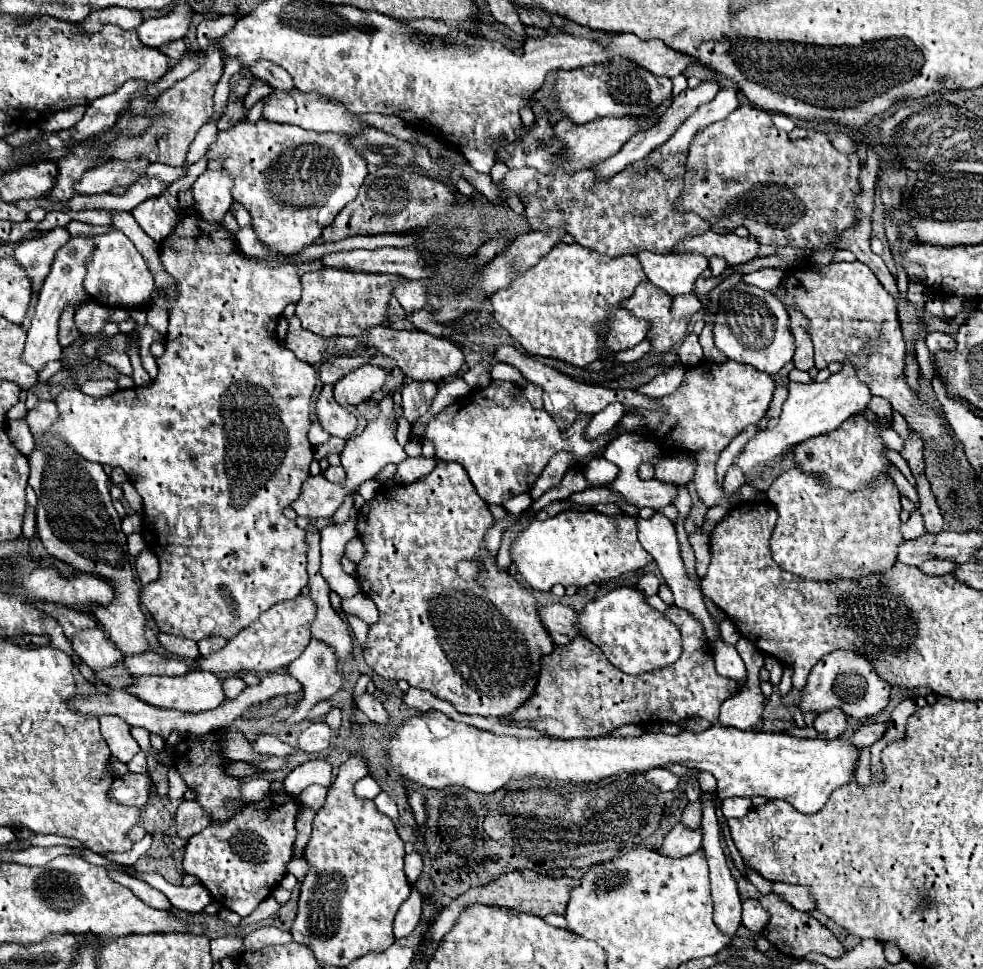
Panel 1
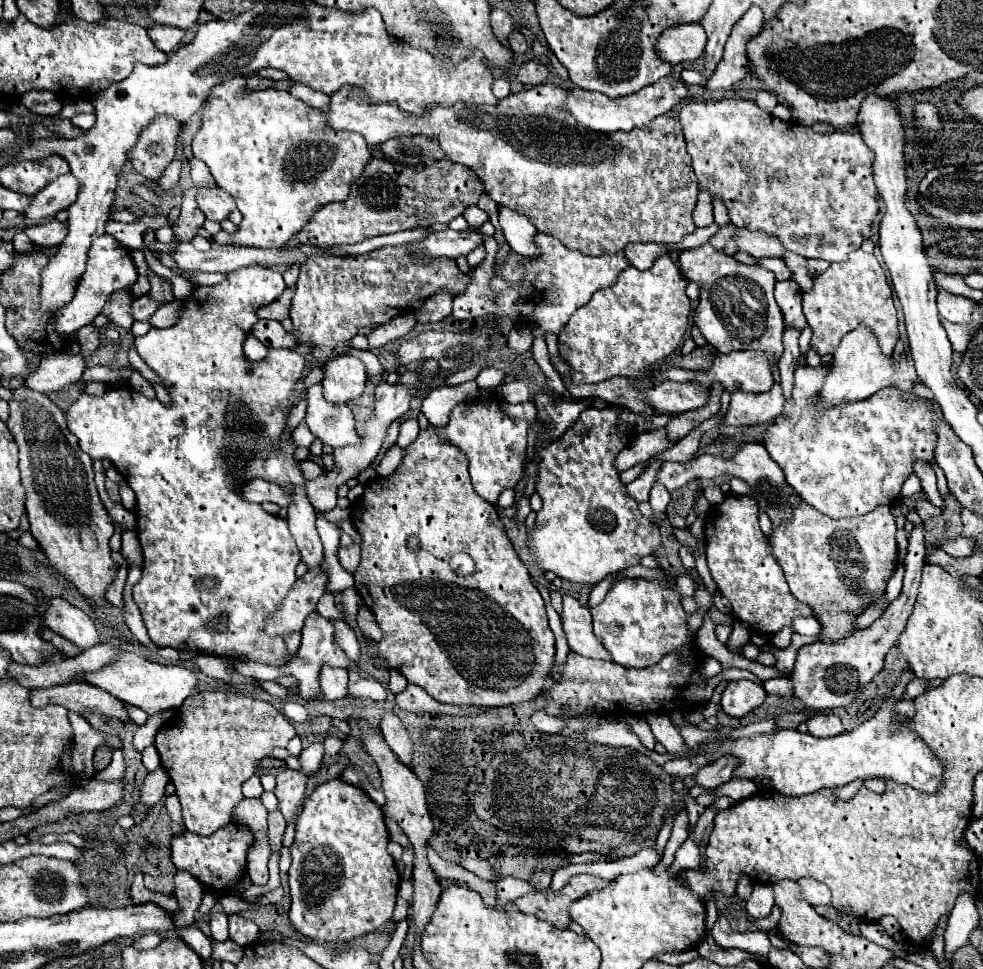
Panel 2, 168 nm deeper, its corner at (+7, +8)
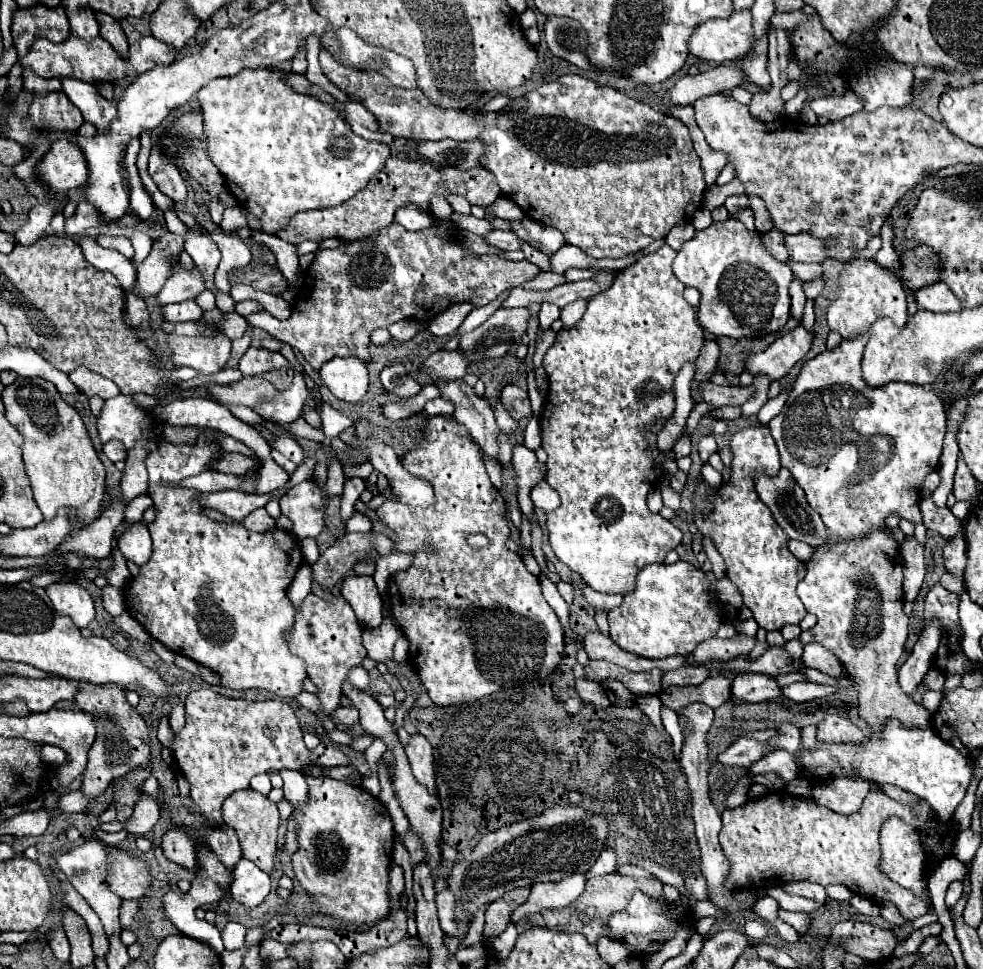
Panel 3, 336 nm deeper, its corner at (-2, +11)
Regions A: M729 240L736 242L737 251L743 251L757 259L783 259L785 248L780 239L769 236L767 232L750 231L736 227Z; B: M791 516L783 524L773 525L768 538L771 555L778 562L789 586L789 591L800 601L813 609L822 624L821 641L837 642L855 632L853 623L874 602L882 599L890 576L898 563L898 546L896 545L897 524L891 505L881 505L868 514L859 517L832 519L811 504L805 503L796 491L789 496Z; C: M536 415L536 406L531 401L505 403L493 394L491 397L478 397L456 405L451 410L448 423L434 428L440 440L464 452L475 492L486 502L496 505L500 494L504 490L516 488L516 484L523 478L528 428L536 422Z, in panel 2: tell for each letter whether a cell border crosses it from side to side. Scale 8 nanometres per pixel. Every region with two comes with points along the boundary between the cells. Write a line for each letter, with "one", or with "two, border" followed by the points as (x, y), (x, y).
A: one
B: one
C: one

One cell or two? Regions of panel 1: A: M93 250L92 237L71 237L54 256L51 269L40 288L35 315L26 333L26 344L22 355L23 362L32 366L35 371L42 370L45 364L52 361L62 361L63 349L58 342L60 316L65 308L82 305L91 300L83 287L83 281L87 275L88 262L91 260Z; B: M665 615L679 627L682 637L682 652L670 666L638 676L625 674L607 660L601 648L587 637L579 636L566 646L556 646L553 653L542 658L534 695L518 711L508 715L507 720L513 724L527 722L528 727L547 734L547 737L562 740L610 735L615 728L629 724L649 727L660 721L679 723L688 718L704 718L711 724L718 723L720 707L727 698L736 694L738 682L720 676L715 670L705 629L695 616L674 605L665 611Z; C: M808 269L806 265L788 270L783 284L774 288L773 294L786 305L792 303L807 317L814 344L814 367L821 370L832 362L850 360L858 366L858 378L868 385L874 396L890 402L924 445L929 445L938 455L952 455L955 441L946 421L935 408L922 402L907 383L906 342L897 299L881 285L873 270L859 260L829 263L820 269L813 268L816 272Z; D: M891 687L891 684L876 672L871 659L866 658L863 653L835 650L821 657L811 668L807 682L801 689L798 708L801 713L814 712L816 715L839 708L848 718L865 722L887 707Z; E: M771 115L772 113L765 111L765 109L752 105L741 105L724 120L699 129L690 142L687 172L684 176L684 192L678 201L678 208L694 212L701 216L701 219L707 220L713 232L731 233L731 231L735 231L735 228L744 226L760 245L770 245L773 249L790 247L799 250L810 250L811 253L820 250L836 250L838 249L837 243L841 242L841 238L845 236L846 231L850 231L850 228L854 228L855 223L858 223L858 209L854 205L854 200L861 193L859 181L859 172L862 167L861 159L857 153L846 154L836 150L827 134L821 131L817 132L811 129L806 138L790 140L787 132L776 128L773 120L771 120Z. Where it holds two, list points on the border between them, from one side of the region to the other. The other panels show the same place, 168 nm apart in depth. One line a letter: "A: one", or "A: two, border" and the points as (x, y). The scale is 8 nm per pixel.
A: one
B: one
C: one
D: one
E: one

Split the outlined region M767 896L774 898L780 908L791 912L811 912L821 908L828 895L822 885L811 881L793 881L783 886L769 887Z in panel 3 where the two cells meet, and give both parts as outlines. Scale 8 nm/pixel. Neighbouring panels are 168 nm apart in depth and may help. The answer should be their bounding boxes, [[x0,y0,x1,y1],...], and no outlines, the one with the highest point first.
[[782,881,828,903],[767,886,823,914]]

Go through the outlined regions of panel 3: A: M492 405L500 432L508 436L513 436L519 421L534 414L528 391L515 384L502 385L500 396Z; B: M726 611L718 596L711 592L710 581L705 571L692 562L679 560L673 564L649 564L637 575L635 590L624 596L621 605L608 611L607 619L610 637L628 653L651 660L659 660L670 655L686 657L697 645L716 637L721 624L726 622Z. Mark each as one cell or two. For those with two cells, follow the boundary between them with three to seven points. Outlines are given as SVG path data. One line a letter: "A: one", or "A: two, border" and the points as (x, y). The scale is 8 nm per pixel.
A: two, border (499, 397), (502, 407), (517, 422)
B: one

